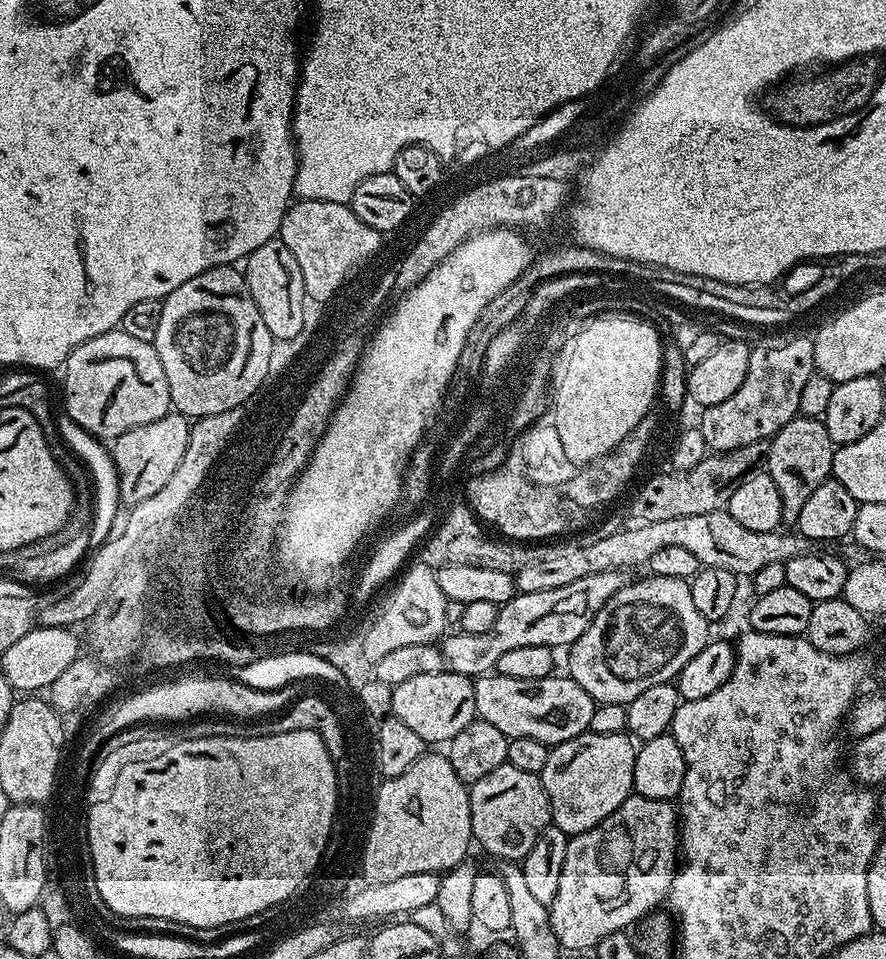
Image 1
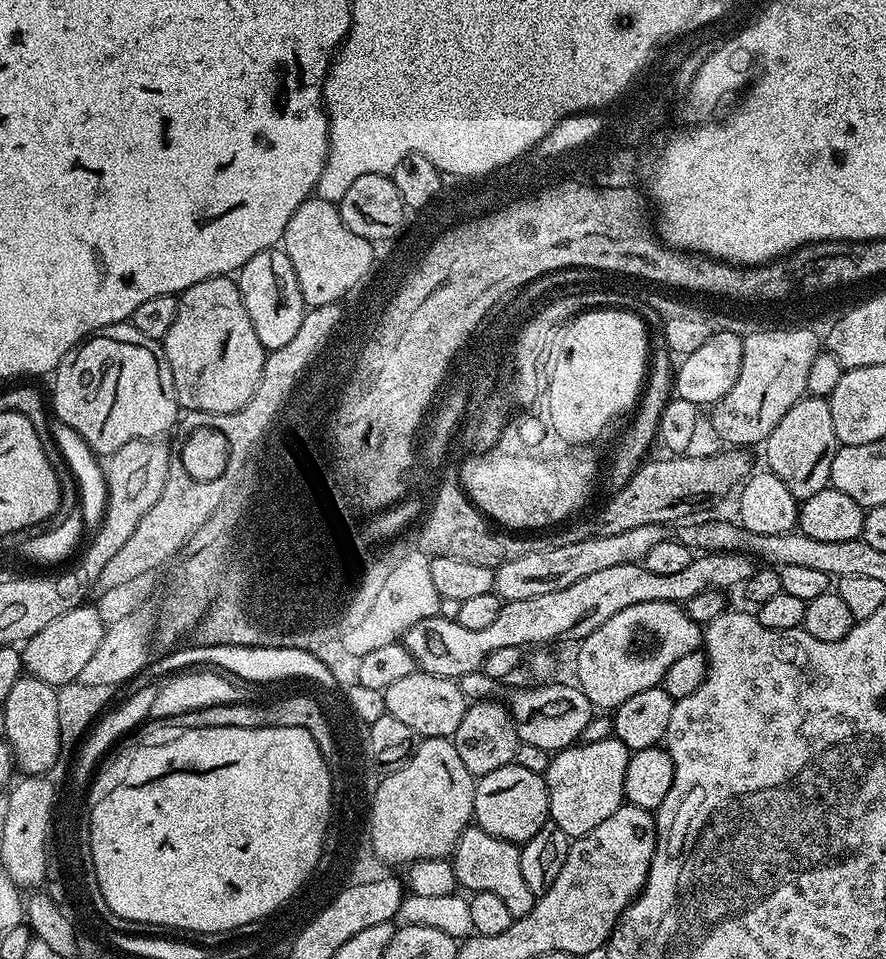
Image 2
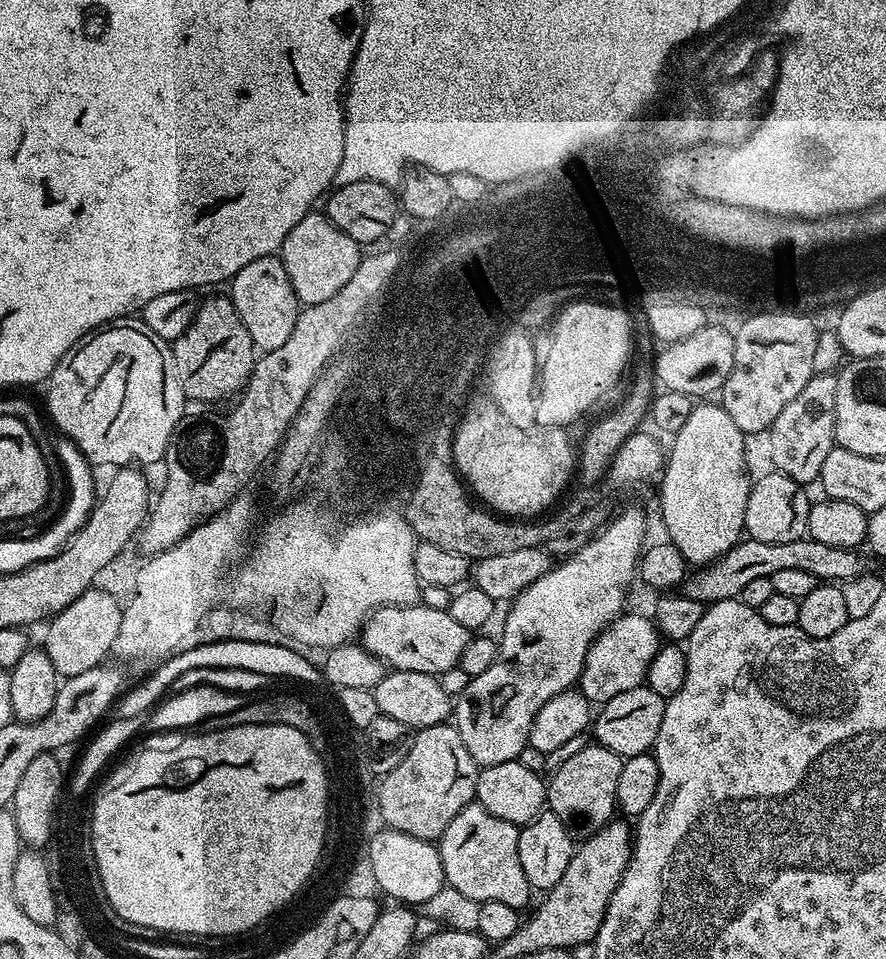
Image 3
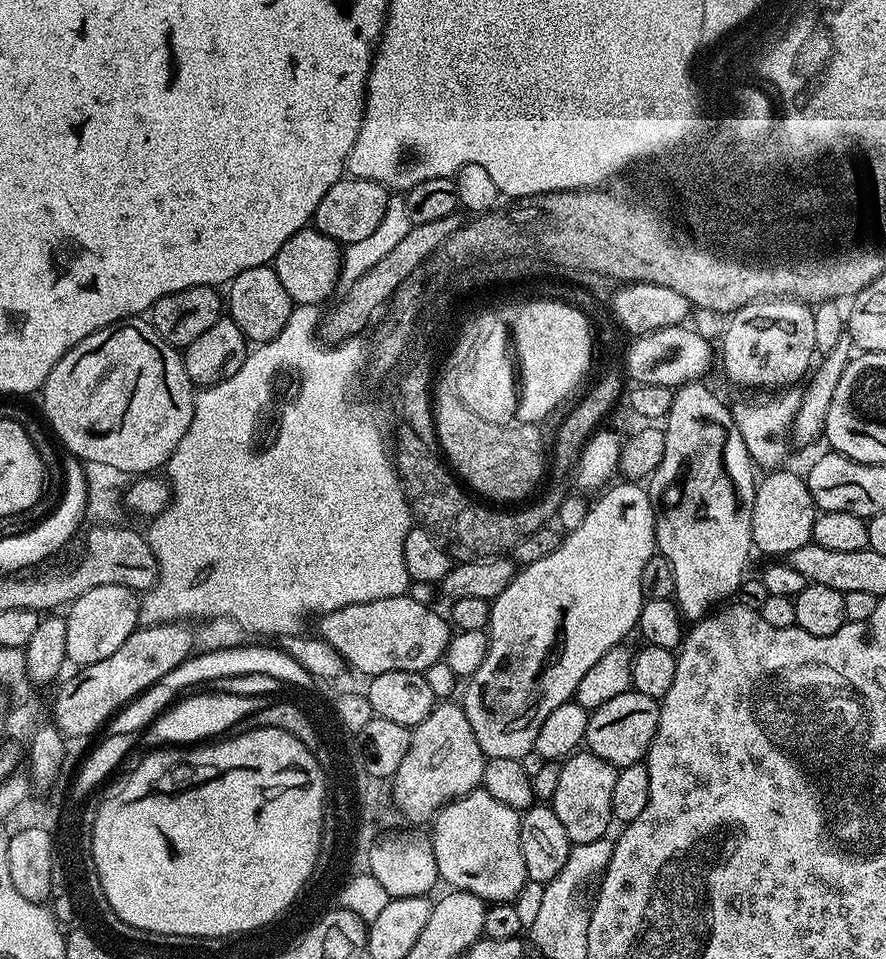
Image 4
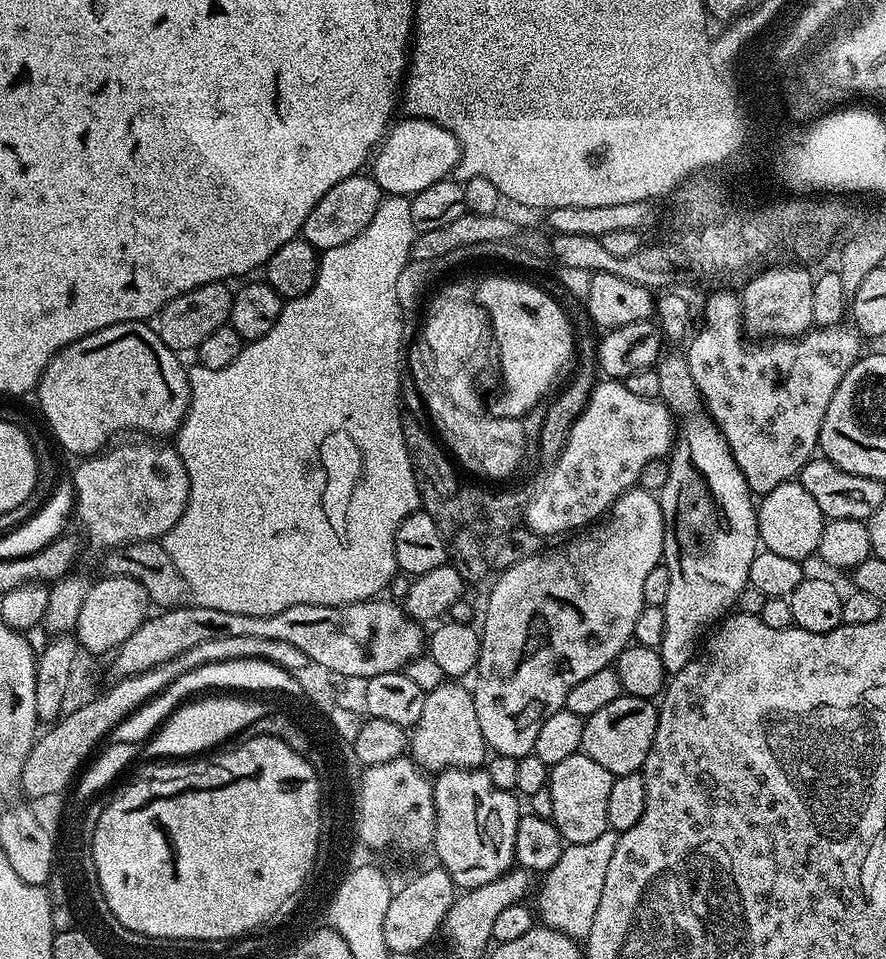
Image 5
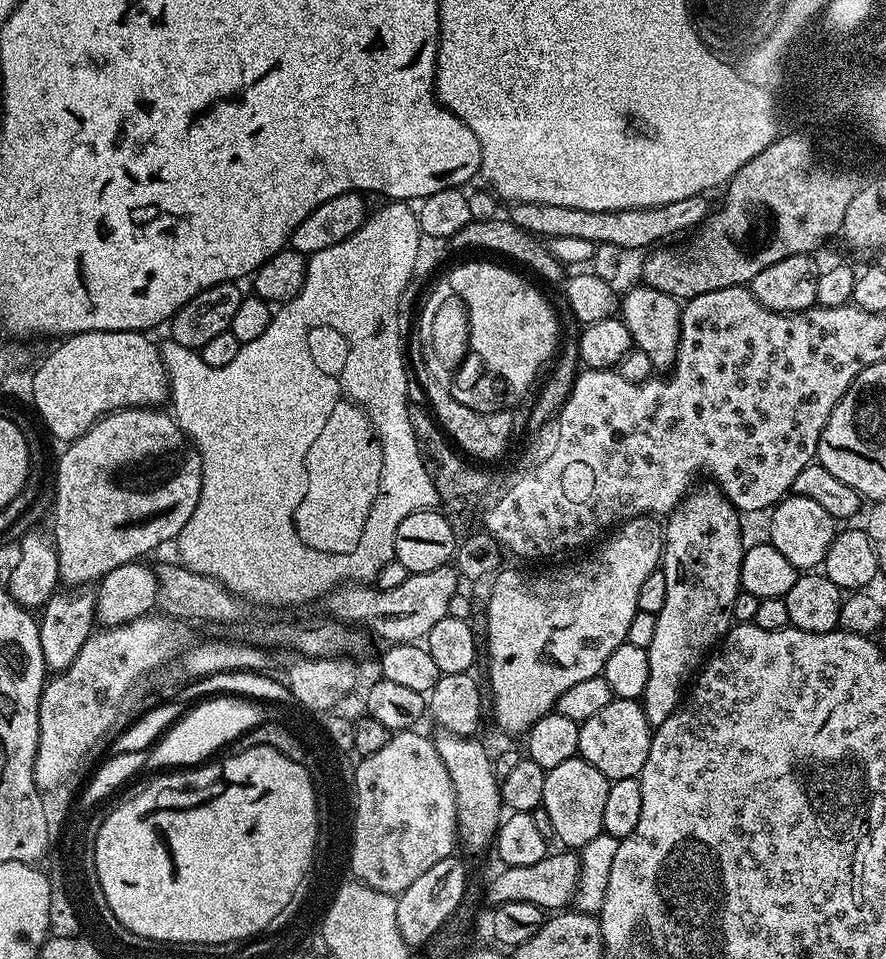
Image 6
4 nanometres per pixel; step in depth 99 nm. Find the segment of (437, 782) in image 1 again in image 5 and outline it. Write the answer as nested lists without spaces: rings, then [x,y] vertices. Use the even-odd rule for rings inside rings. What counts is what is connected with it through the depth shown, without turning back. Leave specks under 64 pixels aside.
[[[445,682],[438,685],[434,690],[424,693],[424,701],[422,702],[422,718],[418,718],[418,722],[411,729],[410,732],[410,756],[411,759],[415,760],[421,768],[424,769],[425,773],[428,774],[439,774],[446,768],[479,768],[485,763],[486,745],[482,738],[482,726],[478,726],[478,710],[474,710],[474,698],[472,697],[471,691],[467,687],[463,688],[463,683],[460,682]]]

